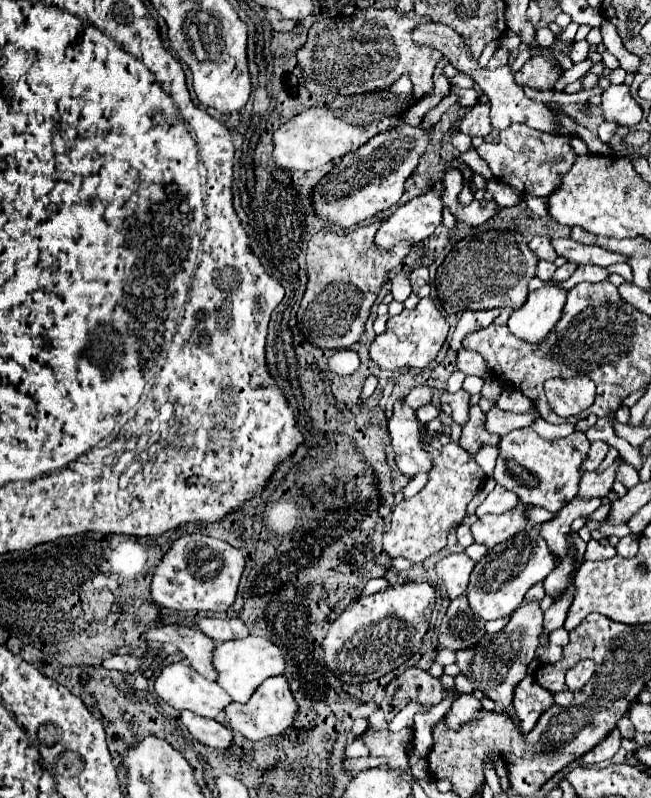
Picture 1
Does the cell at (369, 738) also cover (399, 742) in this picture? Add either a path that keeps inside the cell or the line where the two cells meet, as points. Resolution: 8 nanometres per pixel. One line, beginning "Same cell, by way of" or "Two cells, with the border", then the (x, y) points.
Same cell, by way of (393, 747)

